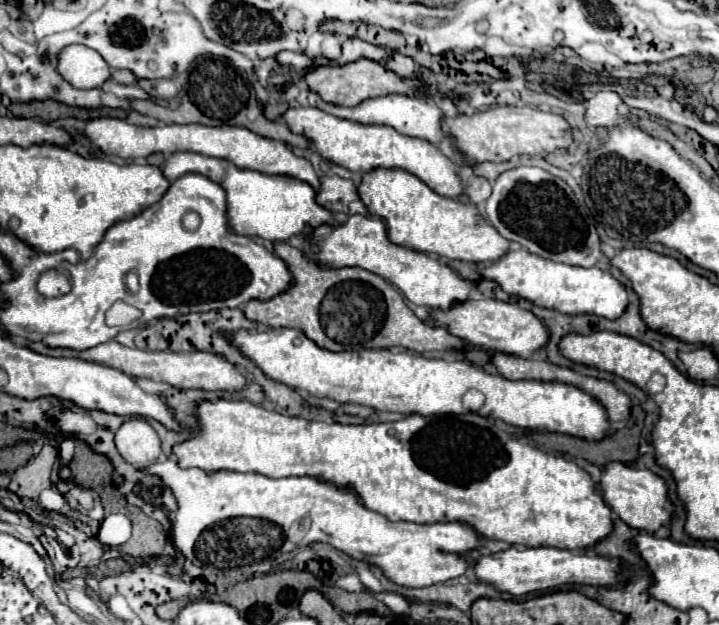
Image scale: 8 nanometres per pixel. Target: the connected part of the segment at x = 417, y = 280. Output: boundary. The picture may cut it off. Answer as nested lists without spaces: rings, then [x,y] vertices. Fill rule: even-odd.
[[[352,214],[340,226],[320,226],[320,230],[316,230],[316,242],[306,244],[310,246],[308,258],[320,262],[320,266],[328,268],[358,266],[370,270],[382,276],[384,280],[392,282],[394,286],[398,286],[404,292],[404,296],[418,306],[448,310],[456,300],[464,302],[474,288],[472,282],[462,280],[452,268],[448,268],[438,258],[392,244],[386,234],[386,224],[374,216]]]

